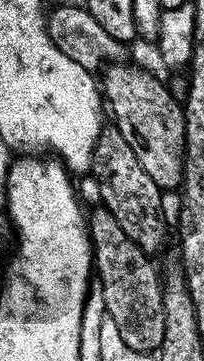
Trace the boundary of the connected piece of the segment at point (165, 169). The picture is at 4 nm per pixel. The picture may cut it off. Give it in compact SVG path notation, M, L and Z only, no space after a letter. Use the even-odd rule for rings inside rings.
M111 62L102 69L101 96L113 119L113 126L121 130L129 142L137 162L145 166L145 174L157 182L160 190L178 189L183 178L183 147L185 146L185 118L182 103L154 76L128 62Z

